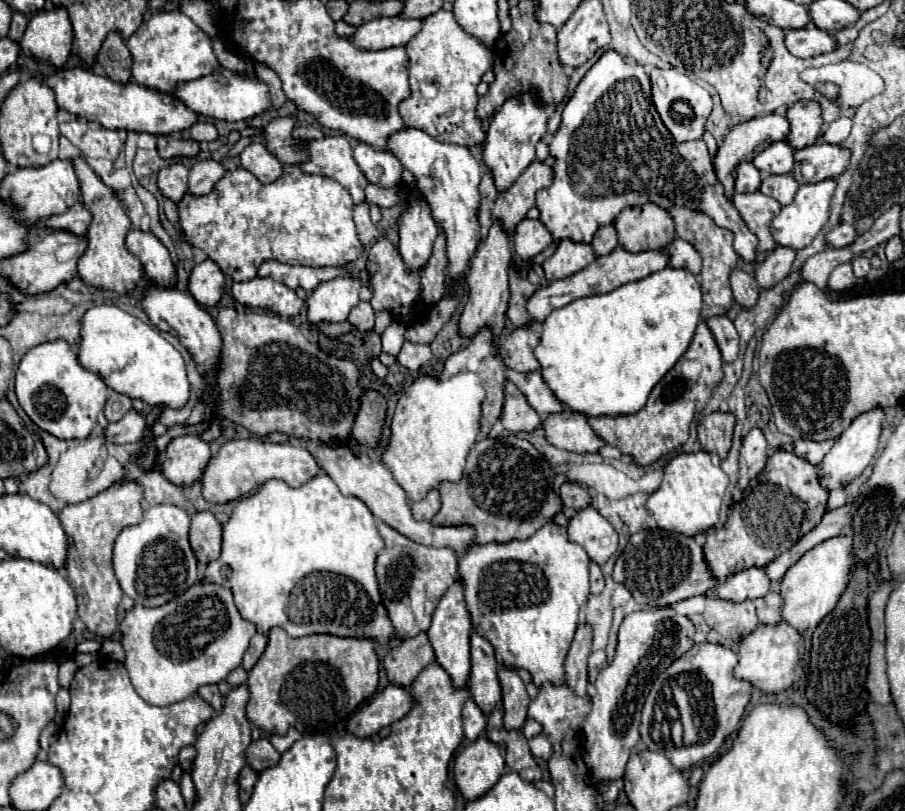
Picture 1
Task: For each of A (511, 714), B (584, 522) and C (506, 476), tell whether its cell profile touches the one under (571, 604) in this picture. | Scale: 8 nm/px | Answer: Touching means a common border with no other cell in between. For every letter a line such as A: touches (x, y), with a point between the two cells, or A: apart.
A: touches (506, 667)
B: touches (577, 543)
C: touches (515, 538)

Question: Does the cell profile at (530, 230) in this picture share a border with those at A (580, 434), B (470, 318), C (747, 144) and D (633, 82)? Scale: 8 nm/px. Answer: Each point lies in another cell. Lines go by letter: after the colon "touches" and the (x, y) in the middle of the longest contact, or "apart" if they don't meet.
A: apart
B: touches (512, 245)
C: apart
D: touches (546, 228)

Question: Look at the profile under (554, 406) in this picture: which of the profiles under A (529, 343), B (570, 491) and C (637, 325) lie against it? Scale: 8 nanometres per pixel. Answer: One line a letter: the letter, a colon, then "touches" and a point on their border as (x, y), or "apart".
A: touches (522, 372)
B: apart
C: touches (552, 390)

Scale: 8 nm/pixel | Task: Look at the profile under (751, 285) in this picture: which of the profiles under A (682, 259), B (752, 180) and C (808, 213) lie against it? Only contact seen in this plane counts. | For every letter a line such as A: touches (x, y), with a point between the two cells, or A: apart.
A: apart
B: apart
C: apart

